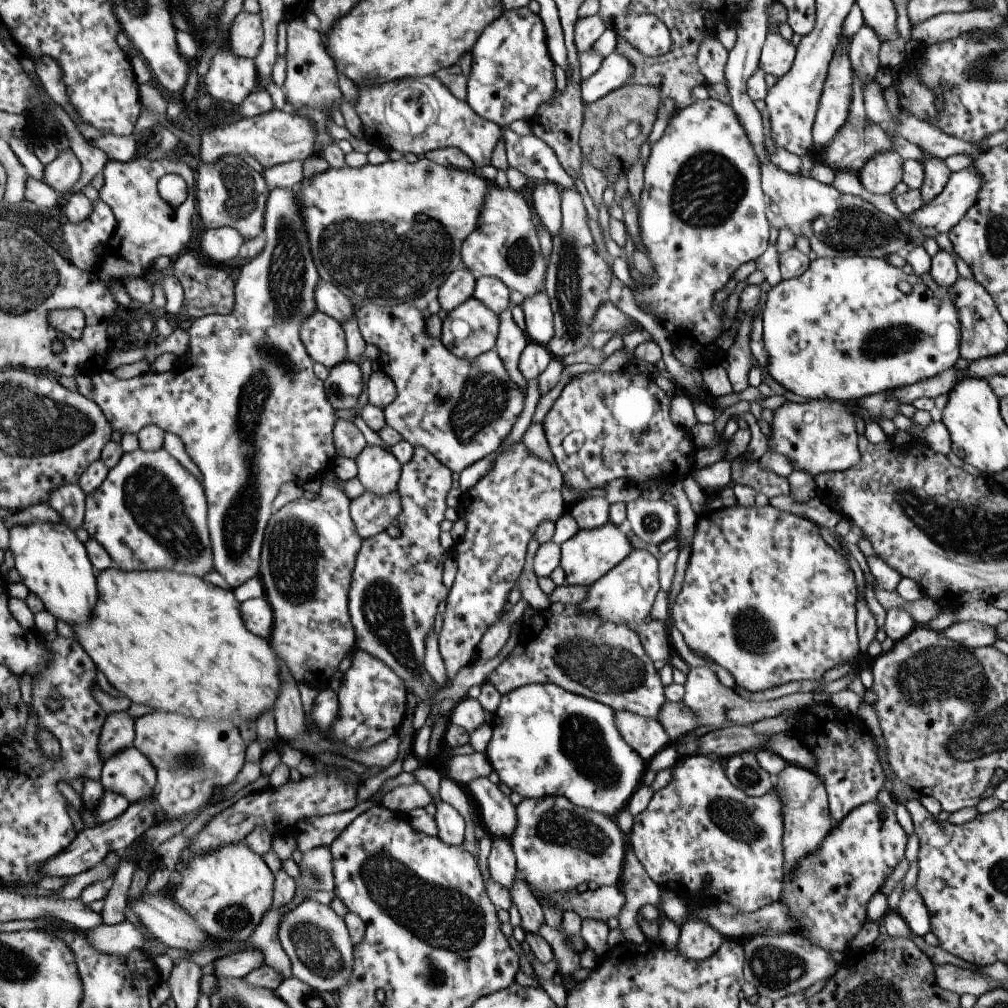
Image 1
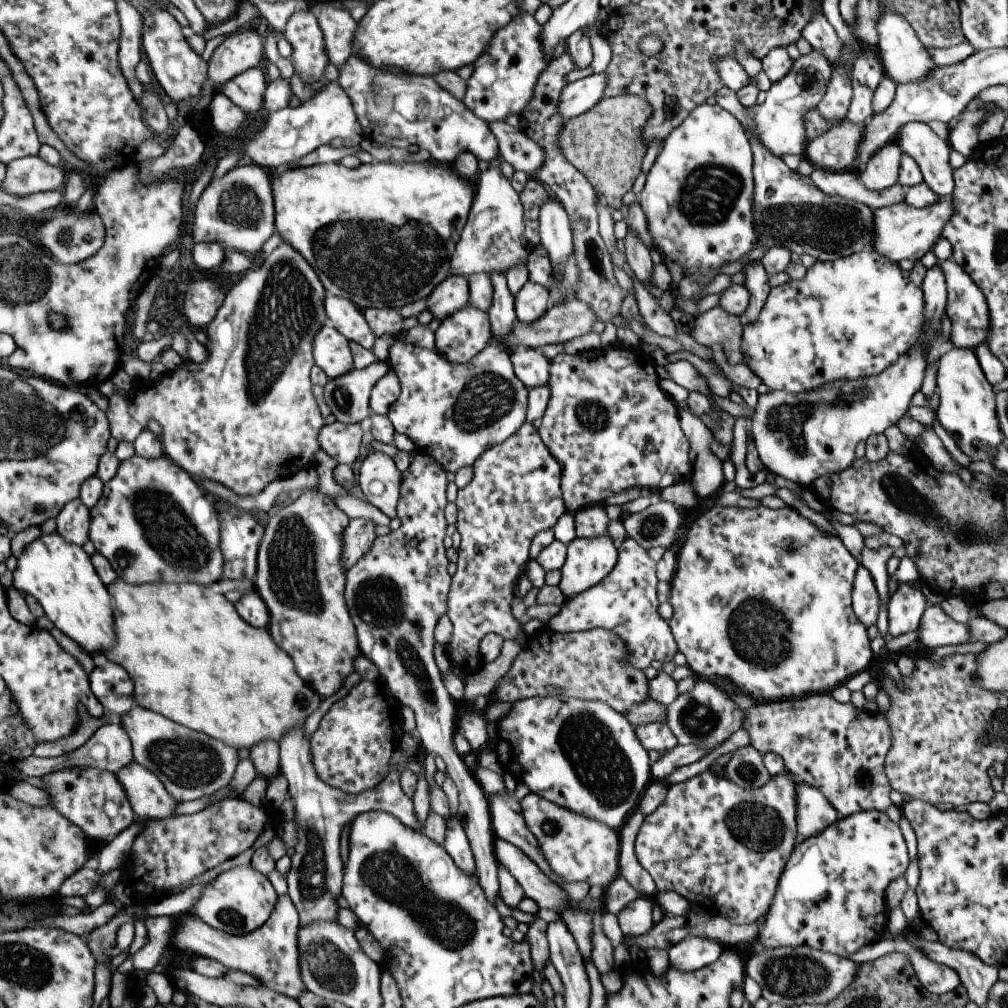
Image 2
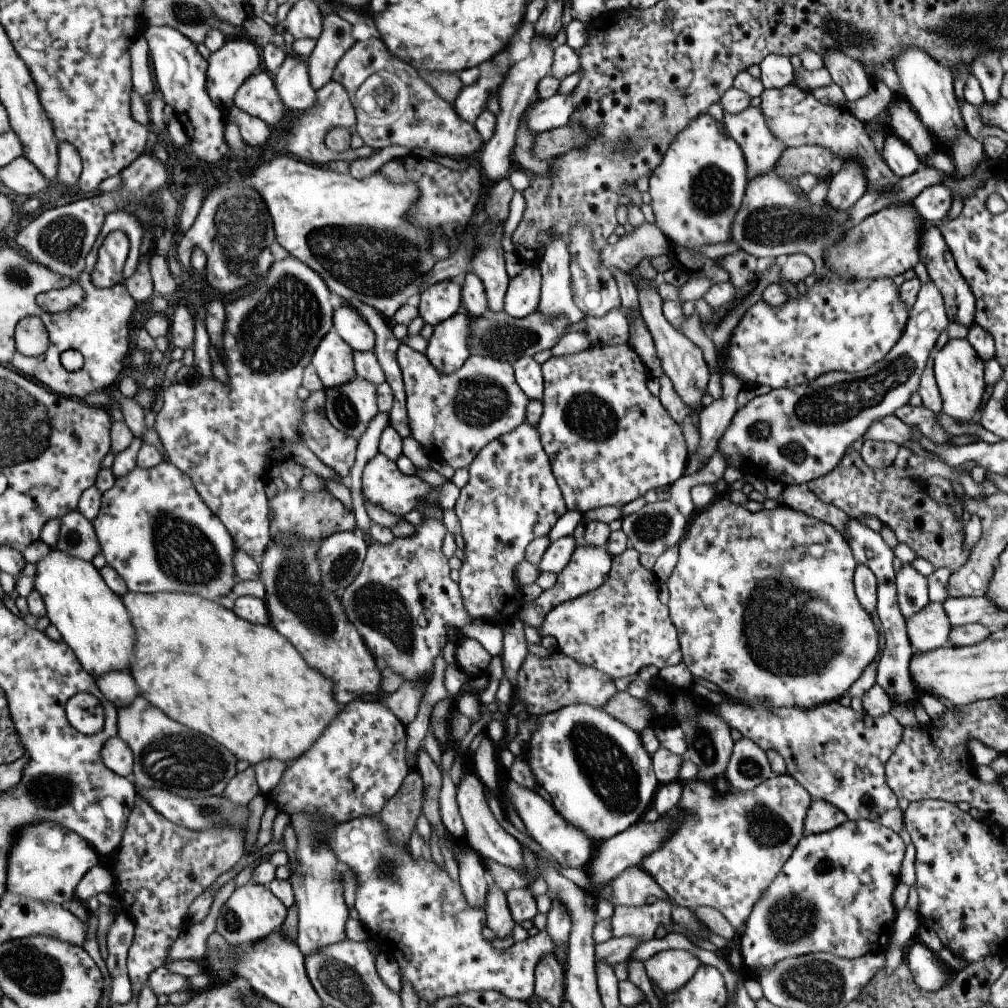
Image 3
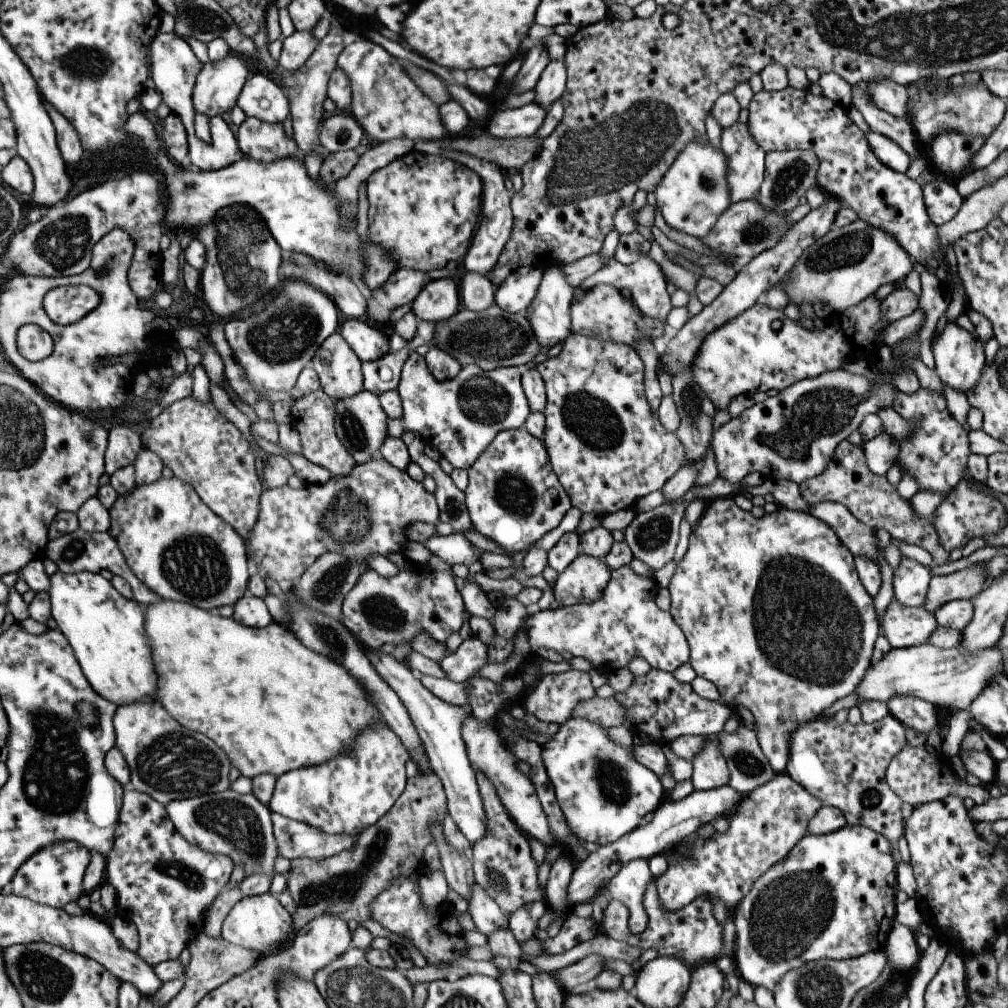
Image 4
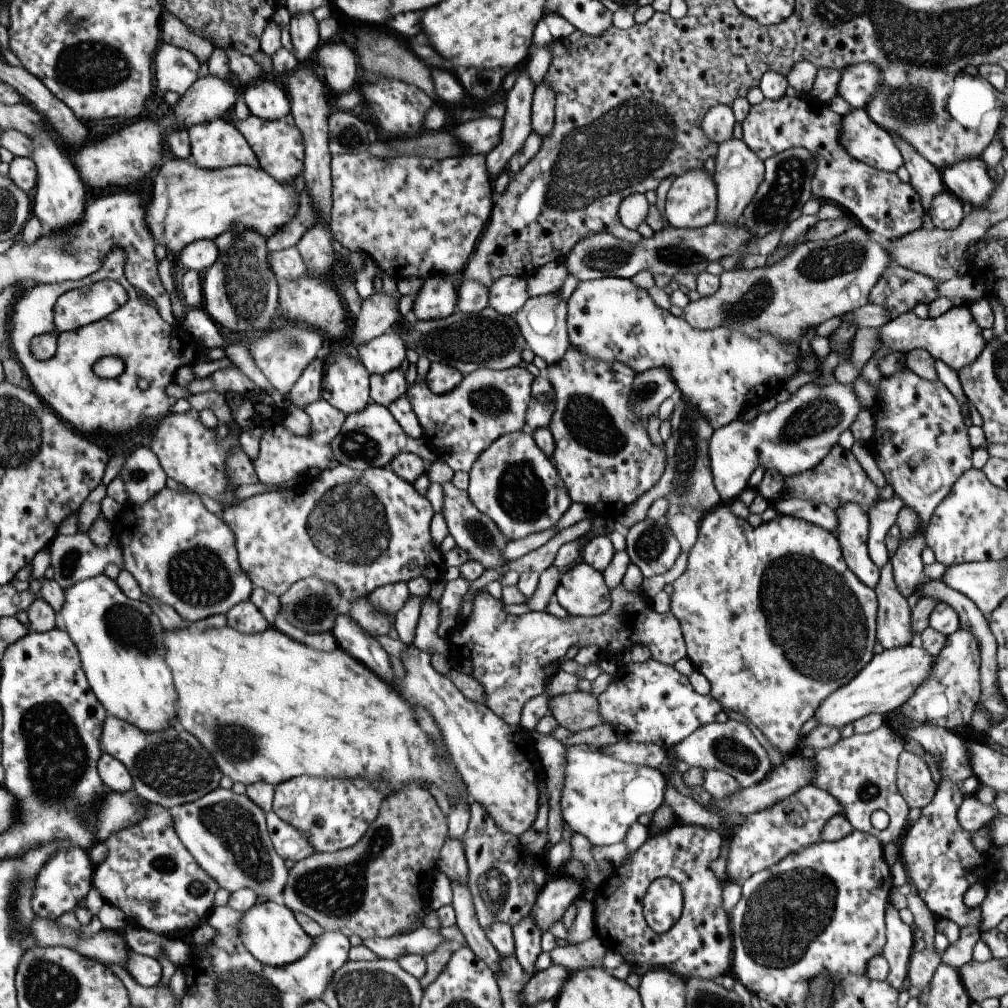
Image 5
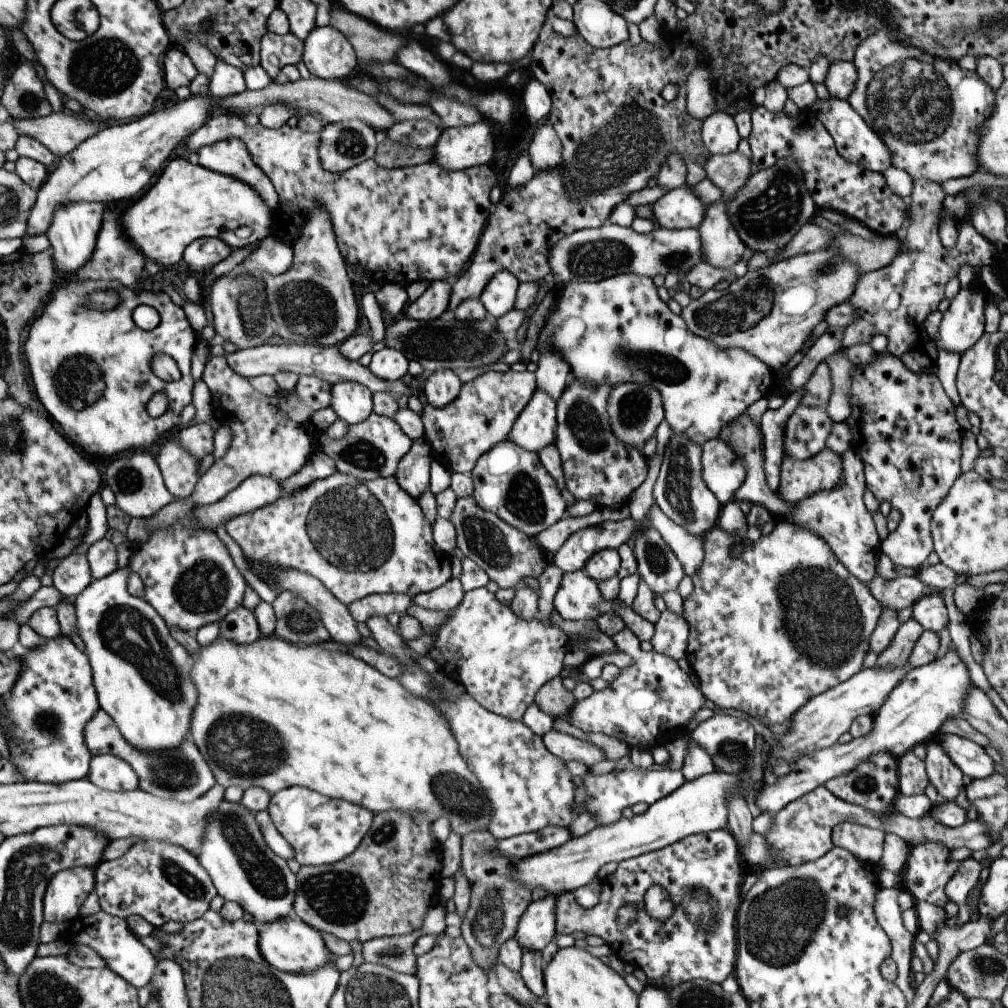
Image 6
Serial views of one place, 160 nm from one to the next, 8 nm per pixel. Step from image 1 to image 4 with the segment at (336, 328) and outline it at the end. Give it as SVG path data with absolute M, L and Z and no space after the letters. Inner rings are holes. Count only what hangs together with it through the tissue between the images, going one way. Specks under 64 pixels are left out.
M339 330L325 338L309 362L321 390L334 401L352 397L363 390L360 364Z

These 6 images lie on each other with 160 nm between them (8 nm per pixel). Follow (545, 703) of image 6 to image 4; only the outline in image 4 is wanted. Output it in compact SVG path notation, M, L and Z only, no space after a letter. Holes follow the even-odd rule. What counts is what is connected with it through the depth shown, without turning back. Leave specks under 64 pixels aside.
M596 695L578 702L578 705L575 705L571 710L570 718L594 722L602 726L603 729L625 724L624 707L613 697L602 699Z

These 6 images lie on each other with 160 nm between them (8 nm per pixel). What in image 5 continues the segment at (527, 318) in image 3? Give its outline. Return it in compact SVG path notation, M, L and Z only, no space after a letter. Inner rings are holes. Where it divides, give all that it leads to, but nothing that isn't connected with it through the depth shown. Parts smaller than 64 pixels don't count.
M489 306L468 315L455 310L442 319L415 319L404 331L398 332L398 335L404 342L404 347L414 350L417 356L425 356L430 364L441 363L451 367L462 376L472 373L477 368L486 367L498 371L514 367L521 361L519 354L526 346L525 339L513 320L509 324L509 318L499 316L499 313Z

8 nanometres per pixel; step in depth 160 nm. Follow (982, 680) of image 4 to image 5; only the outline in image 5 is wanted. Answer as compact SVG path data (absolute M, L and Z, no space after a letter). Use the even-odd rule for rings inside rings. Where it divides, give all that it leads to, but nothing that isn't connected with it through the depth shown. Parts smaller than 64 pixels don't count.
M918 643L895 646L883 649L879 654L873 654L869 662L849 679L849 682L837 687L820 702L820 705L817 705L812 714L817 720L816 724L825 724L840 730L843 726L871 713L886 717L905 702L905 699L924 681L933 659Z

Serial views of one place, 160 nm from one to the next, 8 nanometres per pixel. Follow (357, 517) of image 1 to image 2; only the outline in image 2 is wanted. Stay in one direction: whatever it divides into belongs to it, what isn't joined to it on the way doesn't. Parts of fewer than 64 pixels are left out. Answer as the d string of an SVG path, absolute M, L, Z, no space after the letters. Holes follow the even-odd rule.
M362 518L350 519L342 534L341 566L346 572L368 550L375 538L373 522Z

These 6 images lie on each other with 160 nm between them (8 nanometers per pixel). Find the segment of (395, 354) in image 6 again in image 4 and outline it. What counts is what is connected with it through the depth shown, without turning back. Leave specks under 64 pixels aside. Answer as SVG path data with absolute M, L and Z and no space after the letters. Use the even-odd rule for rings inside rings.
M366 320L345 321L339 332L361 363L380 359L389 353L388 337Z

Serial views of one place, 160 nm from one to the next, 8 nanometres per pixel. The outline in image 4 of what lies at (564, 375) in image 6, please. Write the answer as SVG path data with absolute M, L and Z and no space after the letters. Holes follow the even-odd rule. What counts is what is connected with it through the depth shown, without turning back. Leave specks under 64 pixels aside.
M556 263L549 268L543 268L542 279L537 287L535 296L523 312L527 324L533 331L531 343L538 343L541 348L550 348L558 342L562 343L564 338L571 332L570 304L573 299L573 289L567 284L566 278L560 271L561 267Z

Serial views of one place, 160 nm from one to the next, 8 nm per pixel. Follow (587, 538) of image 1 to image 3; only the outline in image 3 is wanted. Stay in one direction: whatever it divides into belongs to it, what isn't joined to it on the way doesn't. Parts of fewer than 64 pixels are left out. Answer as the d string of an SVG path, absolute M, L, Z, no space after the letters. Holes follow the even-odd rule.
M594 546L577 547L565 568L556 573L555 584L551 588L541 591L541 594L535 600L523 603L518 619L522 624L533 626L536 629L539 625L543 624L544 616L555 606L560 605L563 601L587 594L601 586L608 577L611 559L610 554L604 548Z

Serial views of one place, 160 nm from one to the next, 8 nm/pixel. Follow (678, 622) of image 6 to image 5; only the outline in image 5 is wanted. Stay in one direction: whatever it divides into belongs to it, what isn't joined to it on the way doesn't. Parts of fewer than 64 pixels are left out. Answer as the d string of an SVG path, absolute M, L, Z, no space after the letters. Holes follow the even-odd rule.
M620 583L610 592L610 606L599 616L574 617L568 615L564 620L557 619L546 611L529 611L524 615L505 613L503 604L483 588L471 602L471 613L466 619L461 619L452 628L447 639L447 654L450 661L459 664L465 660L470 662L470 674L484 689L484 705L493 711L503 722L508 725L520 724L520 712L522 706L531 697L536 697L544 691L543 683L546 683L559 669L560 659L573 644L579 644L579 648L595 644L597 648L605 652L619 652L623 646L631 644L643 644L650 652L650 658L660 663L675 664L679 658L686 656L686 648L679 623L668 611L667 613L653 612L649 606L643 604L643 596L639 592L629 592Z

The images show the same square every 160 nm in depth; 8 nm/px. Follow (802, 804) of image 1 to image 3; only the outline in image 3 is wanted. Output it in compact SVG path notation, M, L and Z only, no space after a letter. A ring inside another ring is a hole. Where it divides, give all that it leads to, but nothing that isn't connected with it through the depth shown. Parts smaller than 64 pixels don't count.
M811 800L802 825L805 834L810 835L827 832L845 821L847 821L845 814L833 805L825 801Z

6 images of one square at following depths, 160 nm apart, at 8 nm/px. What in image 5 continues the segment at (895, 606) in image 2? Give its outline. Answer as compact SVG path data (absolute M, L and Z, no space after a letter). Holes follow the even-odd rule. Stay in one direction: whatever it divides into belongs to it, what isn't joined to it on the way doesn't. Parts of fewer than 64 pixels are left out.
M908 368L901 369L892 375L881 377L876 398L876 406L872 409L875 427L869 440L871 455L886 484L891 486L893 495L901 499L902 506L913 510L919 521L918 529L909 538L898 539L897 548L888 560L892 566L892 577L897 588L904 597L907 597L915 592L916 584L921 583L924 577L921 572L924 565L921 563L921 550L926 546L925 527L934 508L949 494L951 485L972 467L972 449L969 446L967 428L963 423L964 416L960 406L939 379L928 381L915 375Z

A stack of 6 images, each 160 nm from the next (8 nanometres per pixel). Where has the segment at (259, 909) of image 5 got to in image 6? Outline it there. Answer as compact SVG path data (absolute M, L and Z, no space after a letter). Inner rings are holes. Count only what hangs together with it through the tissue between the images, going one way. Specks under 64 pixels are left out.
M295 916L264 924L264 929L258 931L258 935L258 949L262 958L284 973L312 973L334 958L334 954L325 946L322 934Z

